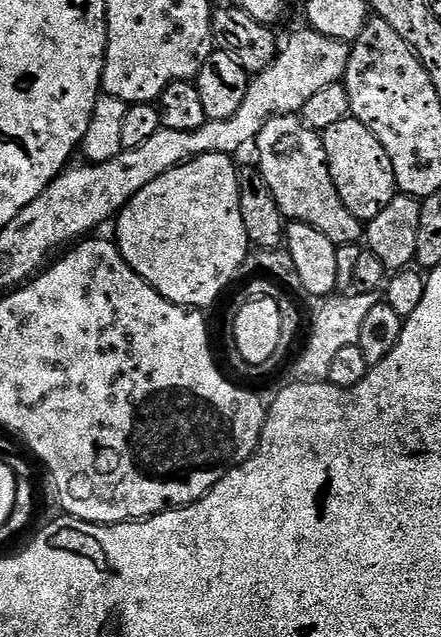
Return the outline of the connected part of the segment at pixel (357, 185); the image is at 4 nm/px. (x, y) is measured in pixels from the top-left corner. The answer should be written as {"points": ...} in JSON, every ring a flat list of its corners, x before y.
{"points":[[353,118,337,122,337,126,329,126,322,137,333,186,337,186,337,194,345,210,364,222,377,218,377,214,381,214,397,194,393,162,389,162,385,146,381,146,373,133]]}

